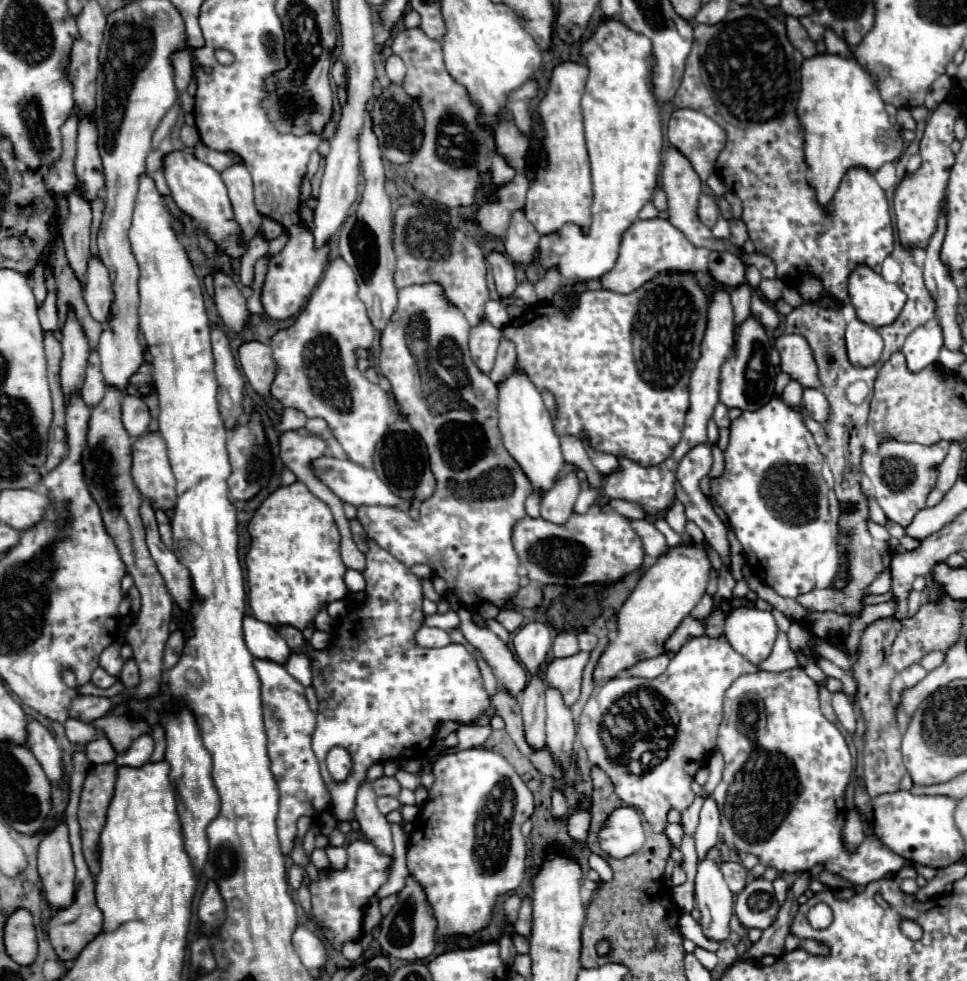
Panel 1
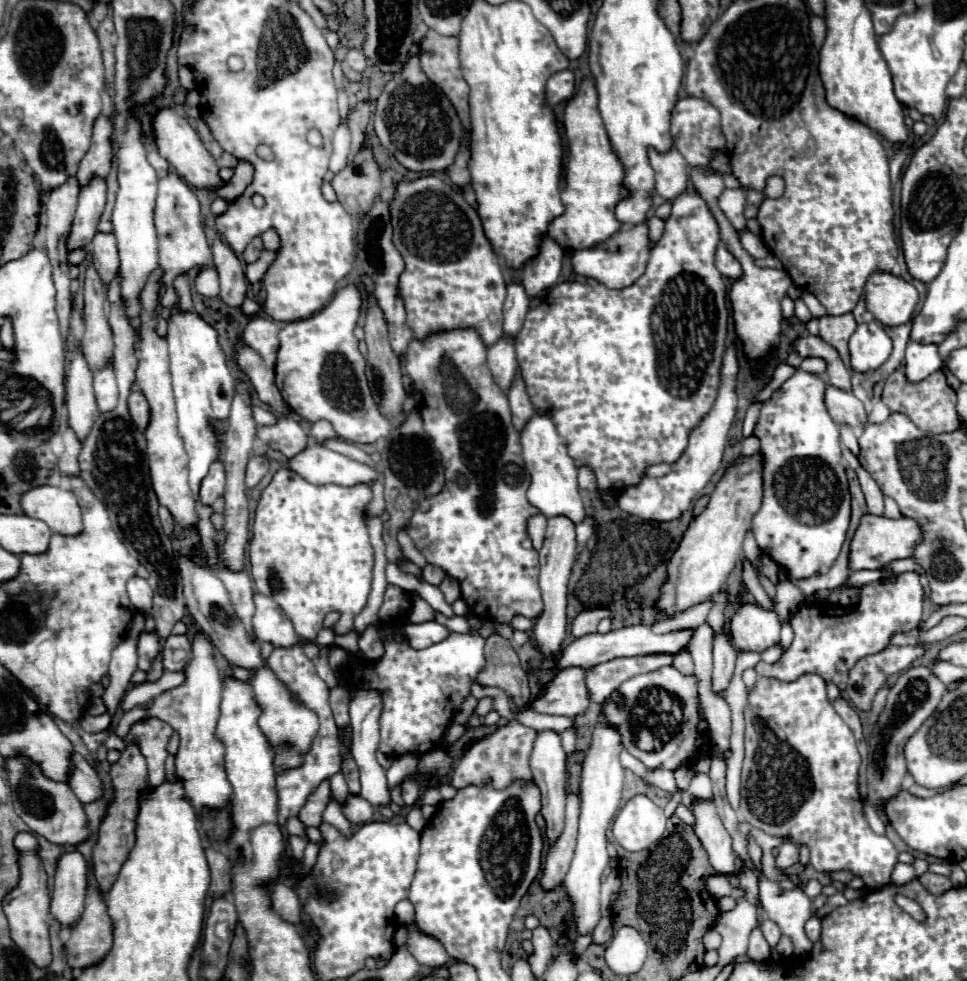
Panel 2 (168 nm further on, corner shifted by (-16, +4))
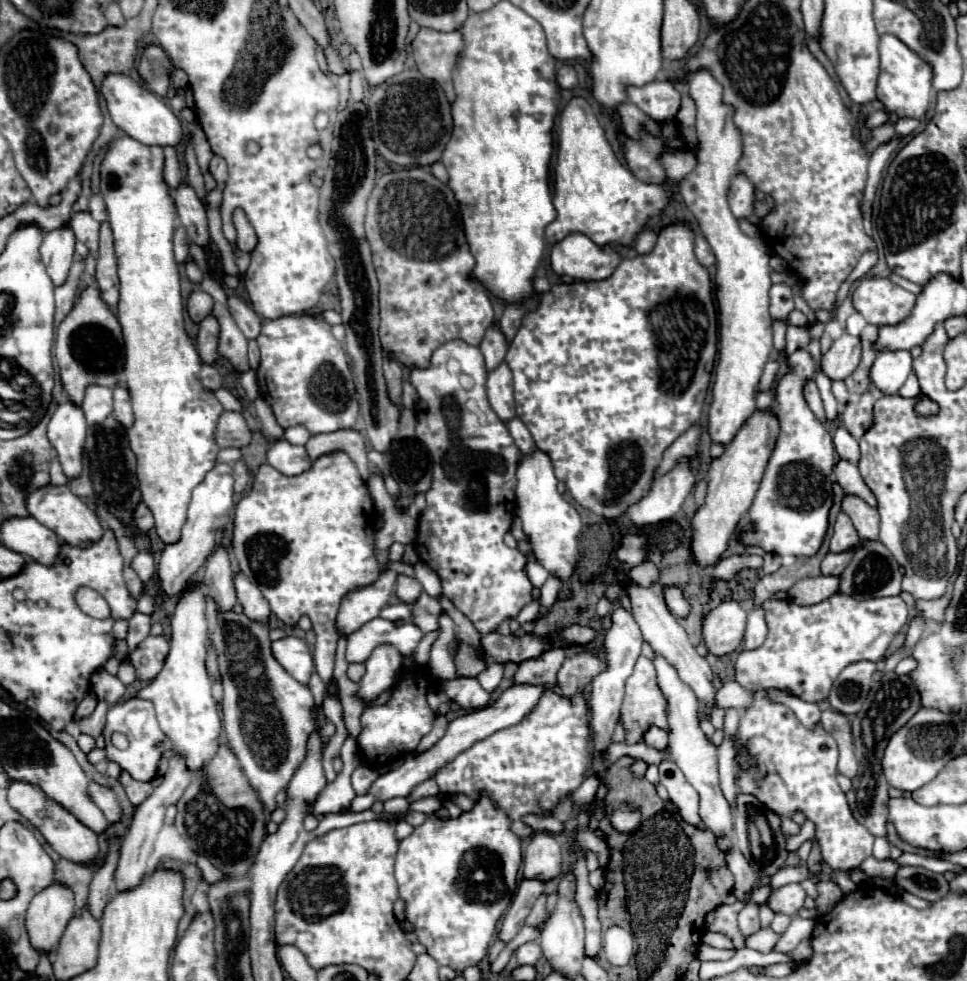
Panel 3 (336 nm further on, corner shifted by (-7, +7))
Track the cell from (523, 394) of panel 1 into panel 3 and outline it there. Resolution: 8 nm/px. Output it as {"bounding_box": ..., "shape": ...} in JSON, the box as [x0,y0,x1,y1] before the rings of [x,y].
{"bounding_box":[517,448,581,580],"shape":[[[539,448],[531,454],[523,454],[517,466],[517,516],[523,522],[523,532],[529,536],[529,546],[535,552],[539,564],[551,574],[567,580],[577,560],[577,536],[581,532],[579,512],[557,490],[559,480],[553,474],[551,458]]]}

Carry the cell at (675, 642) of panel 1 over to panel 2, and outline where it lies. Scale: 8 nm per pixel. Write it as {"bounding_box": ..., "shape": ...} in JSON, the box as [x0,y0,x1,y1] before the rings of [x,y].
{"bounding_box":[550,625,694,673],"shape":[[[646,625],[622,627],[622,629],[616,629],[616,631],[610,631],[610,633],[604,633],[604,635],[602,633],[590,633],[590,635],[574,639],[568,647],[564,647],[550,669],[554,673],[558,673],[560,669],[566,669],[566,667],[590,669],[598,663],[604,663],[604,661],[610,661],[610,659],[616,659],[616,657],[650,655],[650,653],[678,653],[680,649],[684,649],[688,645],[692,635],[694,635],[692,629],[680,629],[680,631],[672,631],[672,633],[666,633],[666,635],[654,635],[650,631],[650,627],[646,627]]]}

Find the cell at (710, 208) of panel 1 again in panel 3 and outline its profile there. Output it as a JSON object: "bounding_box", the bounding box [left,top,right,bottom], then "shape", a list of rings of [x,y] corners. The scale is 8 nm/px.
{"bounding_box":[729,174,759,224],"shape":[[[737,174],[731,182],[729,206],[735,218],[747,218],[753,224],[759,224],[759,218],[753,214],[753,192],[753,184],[743,174]]]}

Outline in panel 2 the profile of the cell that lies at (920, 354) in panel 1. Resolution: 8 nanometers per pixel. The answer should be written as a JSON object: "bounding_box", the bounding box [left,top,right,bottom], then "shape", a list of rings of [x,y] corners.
{"bounding_box":[902,343,942,383],"shape":[[[910,343],[904,353],[902,361],[902,371],[910,383],[918,383],[938,371],[942,367],[942,359],[938,355],[936,345],[920,345],[920,343]]]}

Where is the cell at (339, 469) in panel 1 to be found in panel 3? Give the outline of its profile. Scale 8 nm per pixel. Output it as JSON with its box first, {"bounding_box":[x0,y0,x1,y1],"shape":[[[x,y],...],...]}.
{"bounding_box":[267,440,313,476],"shape":[[[277,440],[273,446],[269,446],[267,462],[285,476],[299,476],[313,466],[307,448],[289,444],[287,440]]]}

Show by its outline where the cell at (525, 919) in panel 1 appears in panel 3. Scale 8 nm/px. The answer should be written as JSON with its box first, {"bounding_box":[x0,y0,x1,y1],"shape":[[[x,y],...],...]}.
{"bounding_box":[515,942,543,964],"shape":[[[527,942],[527,944],[519,946],[517,952],[515,952],[519,964],[535,964],[541,958],[541,954],[543,952],[541,952],[541,948],[539,948],[537,942]]]}

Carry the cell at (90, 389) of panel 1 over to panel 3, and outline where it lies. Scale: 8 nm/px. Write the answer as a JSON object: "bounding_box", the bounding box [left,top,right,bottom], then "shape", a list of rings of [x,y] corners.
{"bounding_box":[81,384,113,424],"shape":[[[95,384],[87,386],[81,408],[89,424],[103,422],[113,412],[113,388],[95,386]]]}

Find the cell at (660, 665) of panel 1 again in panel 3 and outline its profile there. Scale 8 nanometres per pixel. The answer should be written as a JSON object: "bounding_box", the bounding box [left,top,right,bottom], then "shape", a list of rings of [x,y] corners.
{"bounding_box":[557,654,607,696],"shape":[[[577,654],[561,666],[557,674],[557,686],[565,696],[575,696],[583,694],[585,688],[601,674],[607,670],[607,662],[601,660],[599,656],[593,654]]]}

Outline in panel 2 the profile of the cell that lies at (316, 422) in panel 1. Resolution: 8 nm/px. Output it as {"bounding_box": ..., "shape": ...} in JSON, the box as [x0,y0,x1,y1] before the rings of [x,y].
{"bounding_box":[308,421,336,443],"shape":[[[316,421],[308,429],[308,441],[310,443],[324,443],[326,439],[334,439],[334,437],[336,437],[336,433],[334,433],[332,425],[328,425],[328,421]]]}

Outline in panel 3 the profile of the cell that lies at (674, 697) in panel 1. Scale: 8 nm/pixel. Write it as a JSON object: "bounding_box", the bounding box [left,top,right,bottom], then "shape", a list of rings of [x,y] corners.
{"bounding_box":[621,656,667,744],"shape":[[[641,656],[635,664],[633,674],[627,678],[627,684],[625,684],[625,700],[621,706],[621,724],[625,728],[625,742],[627,744],[643,742],[643,738],[651,726],[657,726],[667,732],[665,708],[667,708],[667,698],[663,698],[663,692],[659,690],[655,666],[651,660]]]}

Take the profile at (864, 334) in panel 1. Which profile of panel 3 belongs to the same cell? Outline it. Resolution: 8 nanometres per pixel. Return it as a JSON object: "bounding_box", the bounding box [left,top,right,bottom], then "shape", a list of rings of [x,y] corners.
{"bounding_box":[821,332,861,380],"shape":[[[843,332],[843,336],[839,336],[833,342],[829,352],[823,354],[821,370],[831,380],[845,380],[857,370],[859,358],[861,358],[861,338]]]}

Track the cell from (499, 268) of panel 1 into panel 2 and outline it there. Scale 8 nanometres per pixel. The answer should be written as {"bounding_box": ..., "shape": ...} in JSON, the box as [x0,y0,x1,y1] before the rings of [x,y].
{"bounding_box":[504,285,528,339],"shape":[[[508,285],[508,295],[504,301],[504,337],[514,339],[522,329],[524,317],[528,313],[528,295],[524,293],[522,285]]]}

